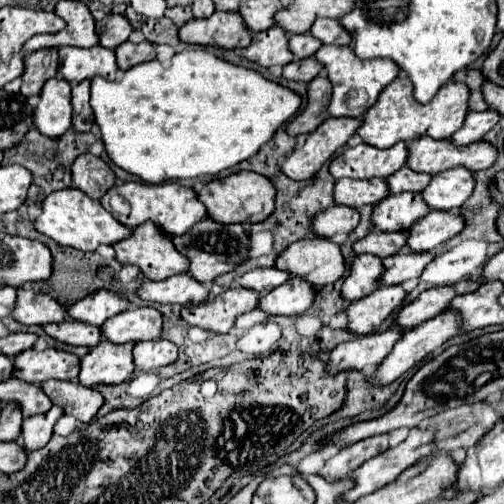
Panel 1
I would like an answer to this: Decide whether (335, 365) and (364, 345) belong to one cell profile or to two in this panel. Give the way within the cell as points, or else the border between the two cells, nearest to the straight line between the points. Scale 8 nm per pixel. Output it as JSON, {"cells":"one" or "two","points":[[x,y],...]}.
{"cells":"one","points":[[339,366]]}

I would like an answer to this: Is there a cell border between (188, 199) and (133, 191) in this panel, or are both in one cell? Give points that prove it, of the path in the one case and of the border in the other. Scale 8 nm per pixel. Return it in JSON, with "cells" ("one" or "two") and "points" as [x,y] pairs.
{"cells":"one","points":[[160,191]]}

